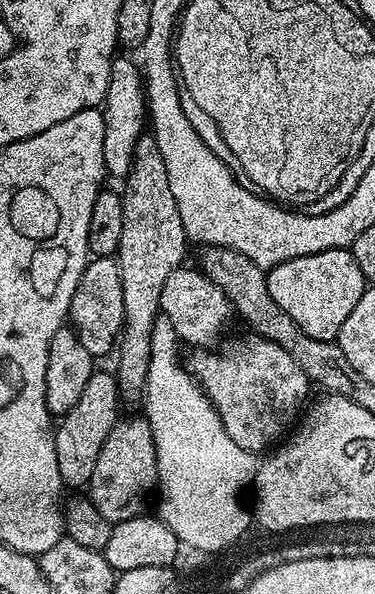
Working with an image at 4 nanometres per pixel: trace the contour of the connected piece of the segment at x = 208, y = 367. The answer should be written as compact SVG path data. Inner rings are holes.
M259 335L247 336L242 341L230 342L225 349L220 349L217 353L193 352L190 372L203 393L212 400L216 414L222 419L222 427L226 427L226 435L230 435L230 439L234 439L234 443L238 443L238 447L242 447L246 452L260 455L265 452L263 449L267 445L275 446L289 432L290 426L305 408L304 396L307 395L308 389L310 390L310 382L302 367L298 367L298 363L294 363L294 359L290 359L290 355L282 347L278 347L278 343L268 341L267 338Z

